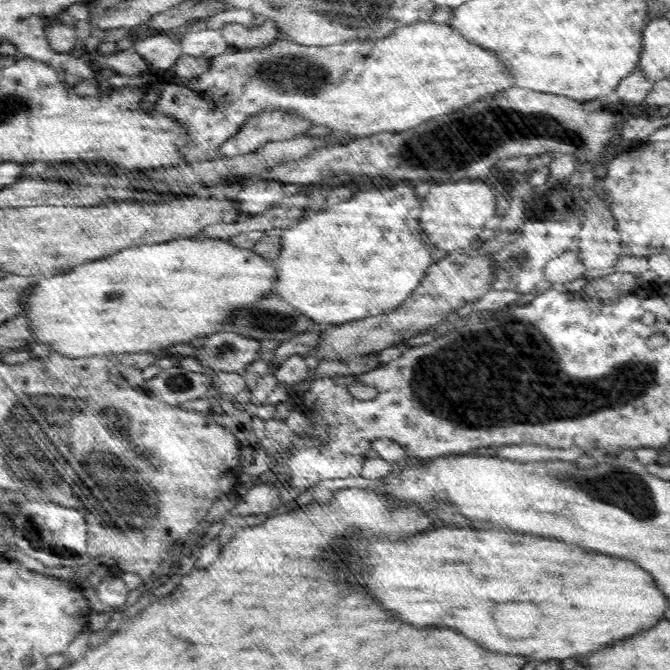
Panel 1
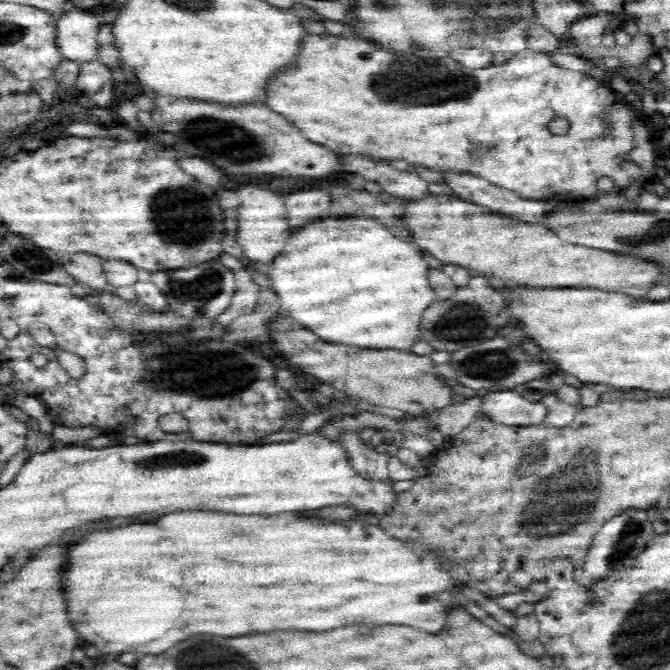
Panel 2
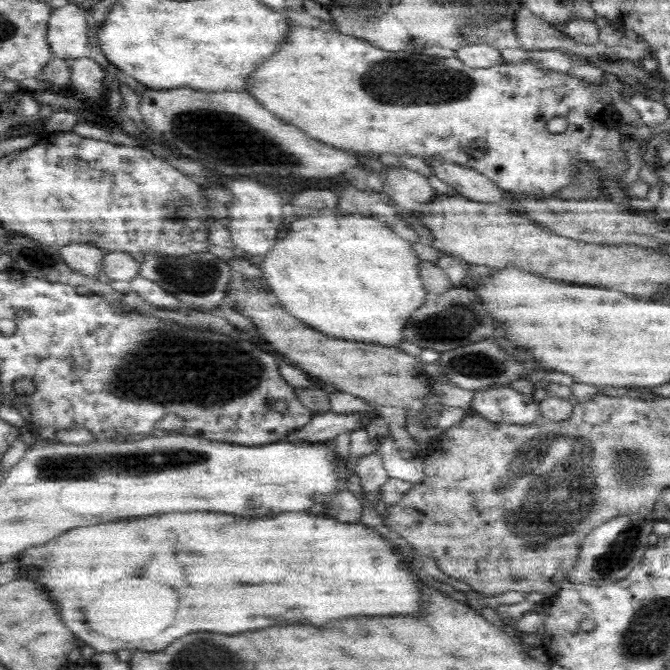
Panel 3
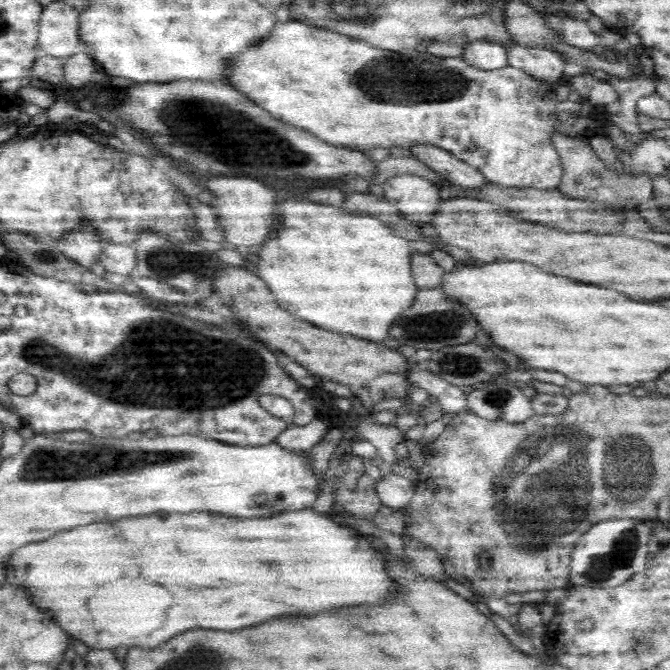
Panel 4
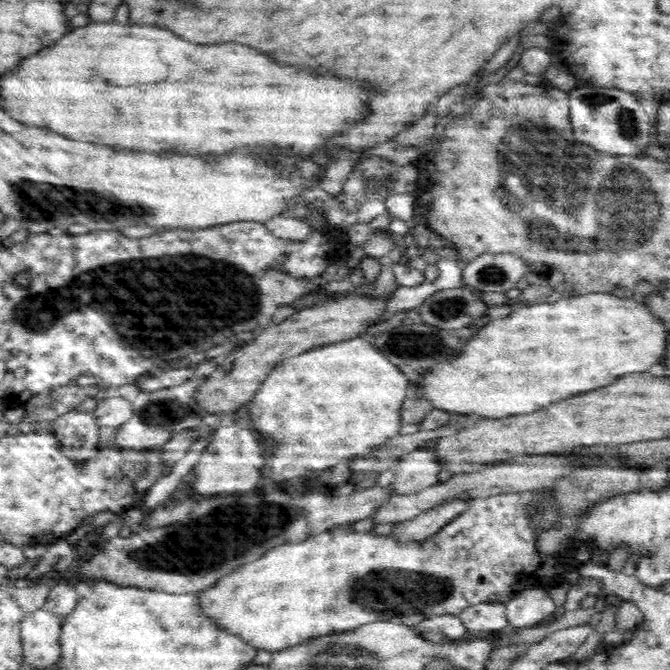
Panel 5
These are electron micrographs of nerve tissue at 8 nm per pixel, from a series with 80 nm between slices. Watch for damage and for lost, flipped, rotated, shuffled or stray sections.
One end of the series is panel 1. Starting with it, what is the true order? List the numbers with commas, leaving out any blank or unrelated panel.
1, 5, 4, 3, 2

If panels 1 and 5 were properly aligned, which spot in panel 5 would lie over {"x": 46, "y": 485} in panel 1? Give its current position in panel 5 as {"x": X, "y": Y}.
{"x": 610, "y": 165}

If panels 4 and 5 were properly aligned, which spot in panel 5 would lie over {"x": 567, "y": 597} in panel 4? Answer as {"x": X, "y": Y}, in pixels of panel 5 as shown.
{"x": 571, "y": 78}

